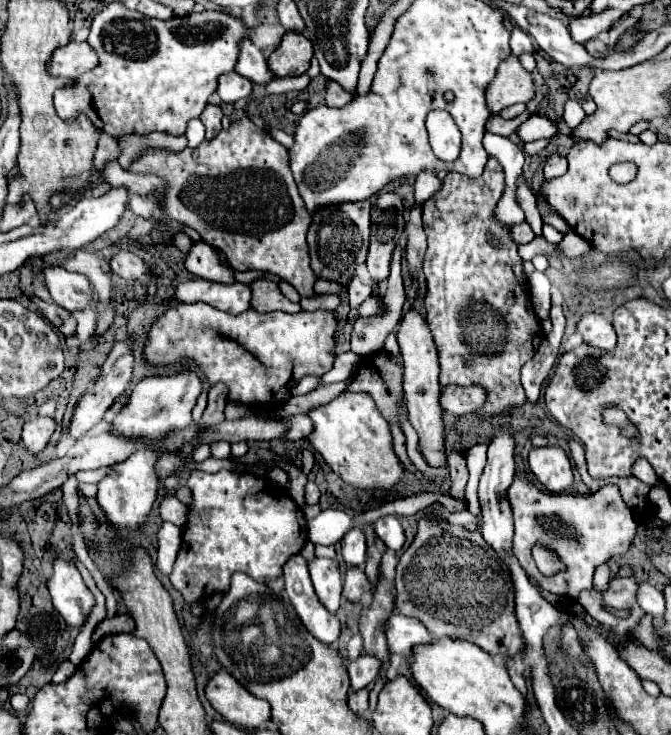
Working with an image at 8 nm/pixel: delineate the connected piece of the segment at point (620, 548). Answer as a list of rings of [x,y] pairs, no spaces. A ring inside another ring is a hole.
[[[516,475],[514,483],[508,489],[508,499],[510,499],[512,511],[514,511],[514,527],[516,527],[516,531],[514,531],[514,555],[518,557],[522,569],[528,575],[532,575],[544,589],[548,589],[552,593],[558,593],[562,597],[568,597],[568,599],[578,599],[578,593],[582,589],[590,589],[594,569],[600,563],[606,563],[608,559],[612,559],[616,555],[624,555],[628,551],[628,547],[632,543],[632,537],[636,535],[636,527],[638,527],[638,519],[634,519],[634,511],[622,501],[616,485],[606,485],[600,491],[590,493],[590,495],[584,497],[584,495],[568,495],[568,493],[544,493],[538,487],[534,487],[530,481],[520,479]],[[542,541],[566,565],[564,573],[556,573],[552,577],[540,575],[540,571],[534,565],[534,559],[532,559],[530,551],[532,551],[534,543],[542,543]]]

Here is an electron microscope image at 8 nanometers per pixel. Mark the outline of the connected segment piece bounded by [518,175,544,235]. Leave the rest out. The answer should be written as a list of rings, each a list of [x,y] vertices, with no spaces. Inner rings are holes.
[[[524,175],[518,177],[518,191],[520,191],[520,195],[518,195],[518,205],[522,205],[522,211],[524,211],[524,215],[526,215],[526,221],[530,223],[530,227],[534,229],[536,235],[542,235],[542,225],[544,225],[544,223],[542,223],[542,217],[540,217],[538,207],[536,207],[536,195],[534,195],[534,191],[528,187]]]

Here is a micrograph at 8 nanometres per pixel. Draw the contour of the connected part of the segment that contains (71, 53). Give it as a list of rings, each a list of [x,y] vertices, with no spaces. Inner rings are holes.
[[[70,41],[68,45],[56,49],[48,61],[52,77],[74,79],[98,65],[98,55],[88,43]]]

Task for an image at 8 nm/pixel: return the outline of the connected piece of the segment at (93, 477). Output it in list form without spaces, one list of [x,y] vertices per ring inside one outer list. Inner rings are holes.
[[[108,467],[106,469],[96,469],[96,471],[84,471],[84,473],[76,473],[76,479],[80,483],[98,483],[102,481],[102,477],[106,477]]]

